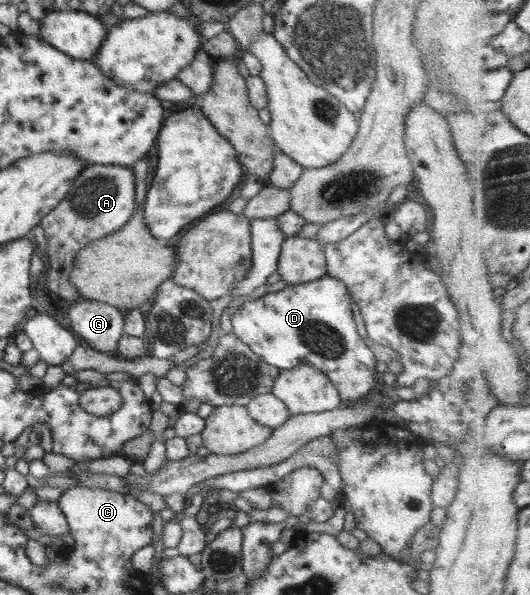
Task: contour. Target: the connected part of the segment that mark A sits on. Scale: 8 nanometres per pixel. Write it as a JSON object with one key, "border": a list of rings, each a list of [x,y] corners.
{"border":[[[89,164],[75,179],[69,193],[59,205],[45,215],[39,224],[47,238],[45,256],[49,258],[47,290],[52,298],[75,300],[80,292],[69,282],[73,260],[87,244],[119,231],[135,211],[135,175],[133,169],[123,165]]]}

